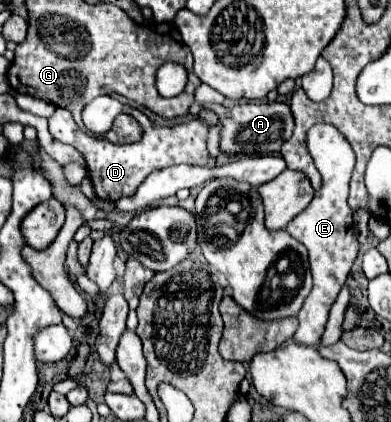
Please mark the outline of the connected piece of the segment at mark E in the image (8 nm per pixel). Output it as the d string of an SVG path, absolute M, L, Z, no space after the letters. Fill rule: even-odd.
M316 124L307 133L308 149L312 153L312 159L322 175L322 189L316 191L316 197L310 201L310 205L298 213L288 223L288 233L306 245L308 249L308 261L314 277L312 293L306 297L302 305L302 315L298 313L300 327L294 333L294 341L300 345L316 345L326 329L330 307L336 301L342 285L346 283L346 277L350 273L350 267L358 255L360 245L354 241L352 233L352 211L346 203L348 199L348 183L354 169L354 151L346 143L334 126L330 124Z

